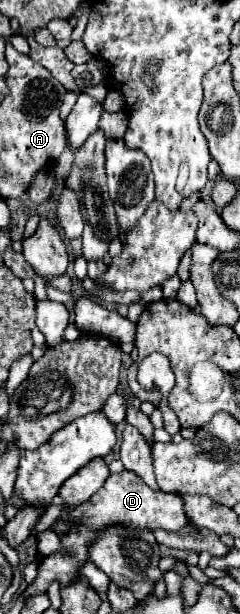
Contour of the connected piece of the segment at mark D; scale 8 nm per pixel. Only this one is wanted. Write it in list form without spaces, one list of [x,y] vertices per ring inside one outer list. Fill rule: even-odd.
[[[123,470],[121,474],[111,474],[107,478],[107,482],[103,484],[103,488],[91,496],[91,500],[87,500],[85,504],[71,508],[71,514],[75,518],[81,518],[81,526],[77,526],[75,530],[71,530],[67,536],[61,536],[61,542],[65,548],[71,550],[71,556],[61,556],[61,554],[53,554],[47,556],[41,566],[39,566],[39,576],[37,580],[25,588],[25,596],[33,596],[33,594],[43,594],[47,590],[47,586],[57,580],[61,586],[71,584],[71,580],[77,576],[79,566],[87,560],[89,556],[89,544],[93,542],[93,538],[97,536],[99,530],[103,530],[105,526],[111,524],[127,524],[131,528],[165,528],[165,530],[173,530],[177,532],[179,528],[189,526],[187,516],[183,514],[183,500],[177,494],[167,494],[161,490],[153,490],[149,488],[139,476],[135,476],[129,470]]]

